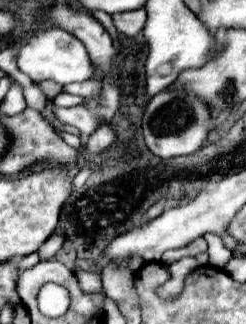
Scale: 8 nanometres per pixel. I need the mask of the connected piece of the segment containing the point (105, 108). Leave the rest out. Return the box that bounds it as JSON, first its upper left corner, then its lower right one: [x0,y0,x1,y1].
[53,80,119,138]

